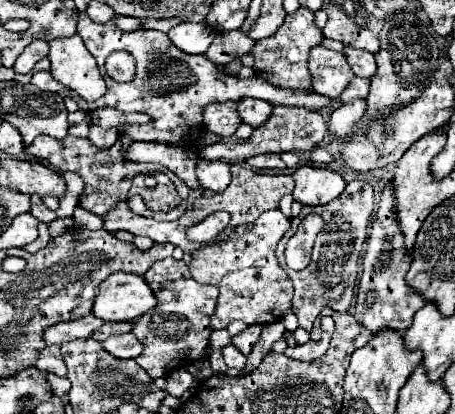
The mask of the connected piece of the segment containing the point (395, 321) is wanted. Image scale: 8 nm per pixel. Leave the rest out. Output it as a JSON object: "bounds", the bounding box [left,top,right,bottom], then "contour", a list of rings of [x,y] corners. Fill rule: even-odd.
{"bounds":[355,182,425,332],"contour":[[[387,182],[381,190],[379,210],[373,216],[371,236],[363,258],[363,274],[359,278],[359,294],[355,302],[355,318],[367,330],[379,332],[381,328],[407,330],[413,322],[413,314],[425,306],[425,298],[417,292],[409,292],[405,274],[411,266],[411,254],[405,254],[405,236],[397,226],[397,214],[393,214],[393,184]]]}

